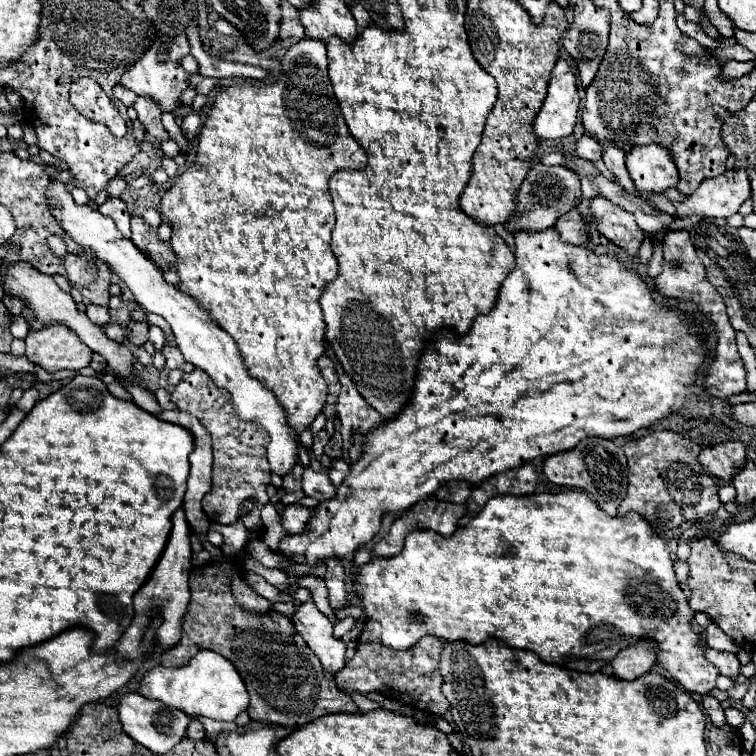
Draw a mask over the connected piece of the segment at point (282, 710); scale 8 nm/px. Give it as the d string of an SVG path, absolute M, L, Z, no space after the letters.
M212 564L194 568L192 576L192 600L182 620L182 638L178 644L162 652L162 666L184 666L198 652L198 648L208 648L226 656L238 668L248 688L250 718L264 724L300 728L326 714L358 712L350 696L336 688L334 676L324 672L320 660L316 660L316 654L296 632L288 616L278 612L270 612L266 616L244 612L234 602L226 576L222 572L212 572Z

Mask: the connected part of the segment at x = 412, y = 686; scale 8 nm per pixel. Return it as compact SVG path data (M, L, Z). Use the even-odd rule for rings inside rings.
M358 640L356 654L348 662L348 666L336 674L336 684L338 688L342 686L344 692L368 694L374 690L392 700L414 706L416 710L442 716L448 712L448 700L440 692L442 676L436 672L440 648L440 640L420 640L410 650L392 650L384 646L380 640Z

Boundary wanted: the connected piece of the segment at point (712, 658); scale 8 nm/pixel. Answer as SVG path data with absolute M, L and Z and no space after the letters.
M702 638L702 646L704 646L704 652L706 652L706 660L712 662L712 664L720 670L720 674L730 676L730 678L736 678L736 676L738 676L738 670L740 670L742 664L738 662L736 654L714 650L714 648L710 648L710 646L706 644L704 638Z

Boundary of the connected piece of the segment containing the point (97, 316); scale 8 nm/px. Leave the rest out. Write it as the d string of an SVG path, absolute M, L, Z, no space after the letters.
M88 304L88 308L86 308L86 316L88 316L94 324L98 324L98 326L106 326L108 320L110 320L110 312L108 312L108 308L104 308L104 306L96 306L96 304Z

